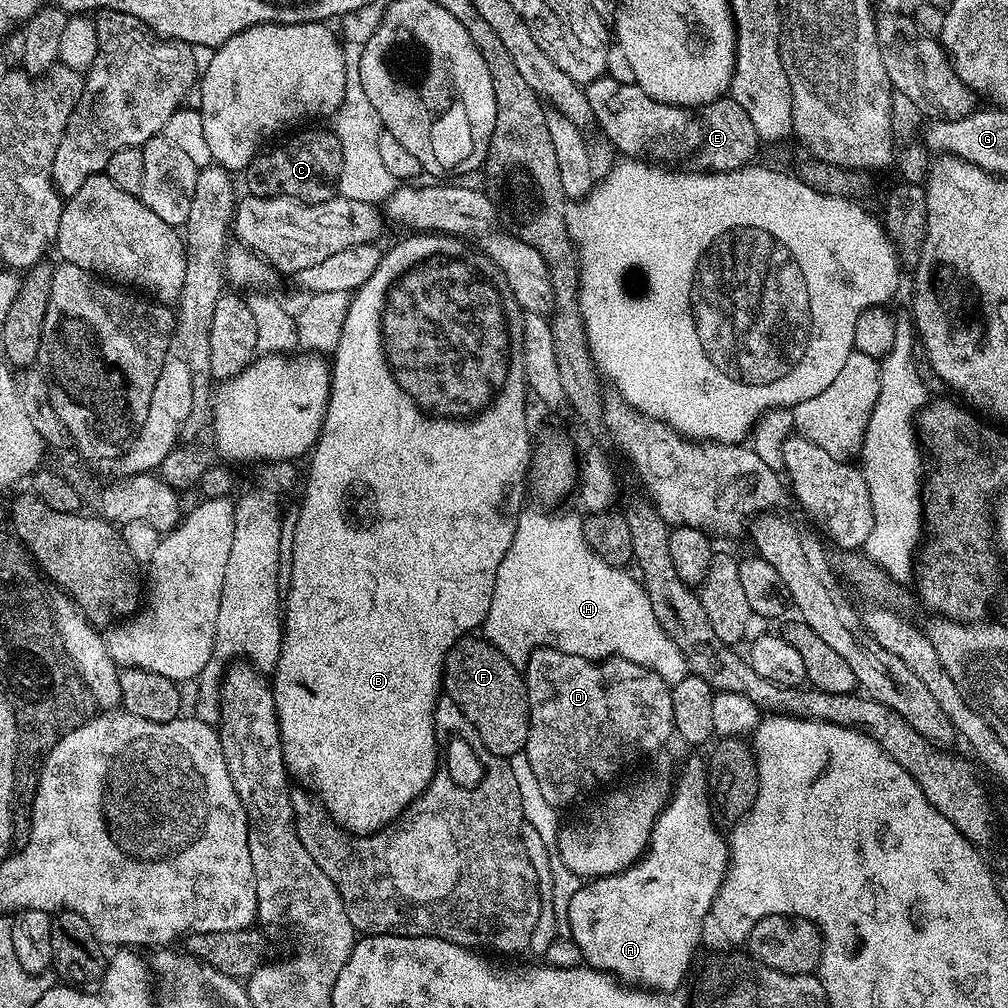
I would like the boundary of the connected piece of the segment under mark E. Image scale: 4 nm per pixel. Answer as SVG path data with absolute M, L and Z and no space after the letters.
M607 74L590 82L586 91L593 121L598 128L600 124L601 130L620 154L628 158L640 158L647 154L664 162L676 159L677 165L692 170L732 172L735 168L751 165L756 147L762 144L754 130L754 122L750 122L750 114L746 114L746 110L742 110L742 106L731 98L695 106L666 104L646 94L637 84L619 84Z

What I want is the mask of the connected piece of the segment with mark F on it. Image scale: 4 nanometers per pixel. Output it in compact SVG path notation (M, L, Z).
M469 634L444 659L443 689L475 728L480 744L495 756L519 755L529 737L528 691L521 669L482 636Z

